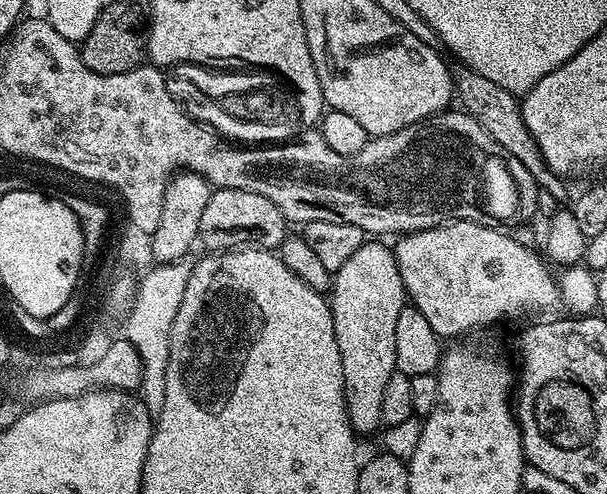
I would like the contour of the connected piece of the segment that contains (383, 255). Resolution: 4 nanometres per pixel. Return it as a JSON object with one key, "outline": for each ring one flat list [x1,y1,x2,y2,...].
{"outline":[[367,242,359,246,331,280,335,342,339,342,339,358,343,358,345,405,353,431,361,438,382,427,383,393,391,374,397,371,395,322,407,307,397,259,393,248,385,244,388,243]]}

